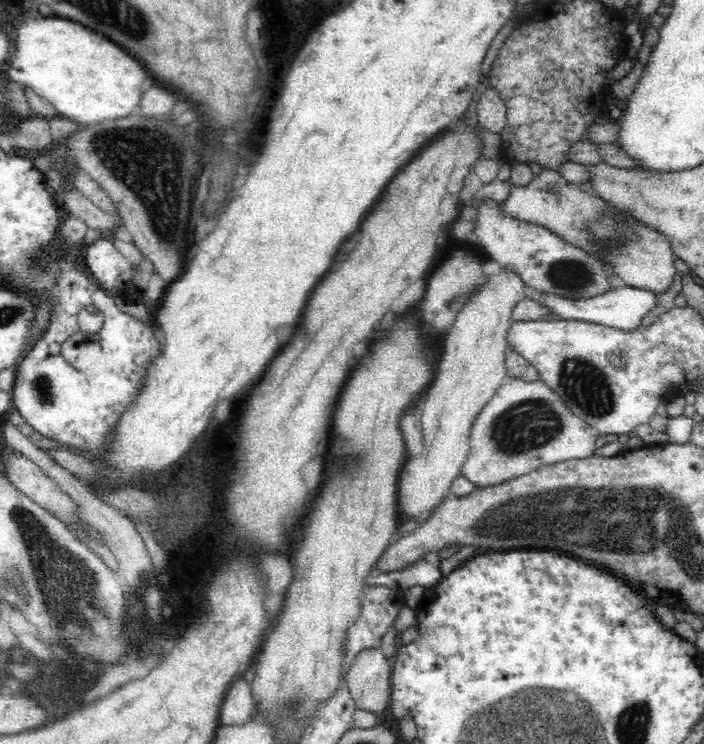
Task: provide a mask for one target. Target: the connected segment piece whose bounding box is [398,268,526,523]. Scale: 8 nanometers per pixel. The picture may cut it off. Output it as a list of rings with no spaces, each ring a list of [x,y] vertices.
[[[502,268],[501,273],[495,275],[487,275],[484,273],[483,276],[485,276],[485,281],[480,283],[475,288],[475,291],[472,291],[469,294],[466,304],[458,310],[458,316],[455,317],[454,324],[452,324],[450,328],[450,332],[443,337],[444,351],[442,352],[442,362],[439,364],[437,379],[433,380],[430,390],[427,392],[427,402],[426,405],[423,406],[420,418],[420,426],[422,426],[423,450],[418,455],[418,458],[414,458],[412,462],[408,462],[408,464],[403,465],[401,479],[398,480],[398,516],[399,520],[402,522],[420,522],[420,518],[422,518],[422,514],[424,514],[426,510],[434,510],[440,502],[445,501],[448,498],[447,495],[451,490],[452,482],[454,482],[454,478],[458,478],[458,476],[460,476],[462,465],[464,464],[464,460],[466,460],[469,449],[471,424],[474,422],[475,416],[479,413],[479,410],[486,405],[488,401],[490,401],[491,395],[495,392],[495,389],[498,388],[498,386],[502,384],[503,380],[507,377],[505,365],[505,350],[507,347],[506,330],[507,326],[514,321],[512,320],[512,310],[514,310],[516,302],[520,302],[522,298],[526,297],[526,286],[524,279],[522,279],[516,271],[512,271],[511,268]]]

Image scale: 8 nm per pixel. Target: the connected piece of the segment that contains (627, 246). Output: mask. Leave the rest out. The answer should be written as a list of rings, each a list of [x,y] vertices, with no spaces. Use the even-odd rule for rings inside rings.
[[[634,224],[634,236],[622,242],[620,252],[613,256],[614,266],[624,285],[652,291],[656,294],[666,292],[672,284],[675,270],[673,249],[664,235],[644,224]]]

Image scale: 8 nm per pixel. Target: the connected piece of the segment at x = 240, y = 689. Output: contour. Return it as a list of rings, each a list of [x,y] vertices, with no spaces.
[[[243,677],[230,684],[220,704],[219,722],[224,726],[242,726],[252,716],[251,686]]]

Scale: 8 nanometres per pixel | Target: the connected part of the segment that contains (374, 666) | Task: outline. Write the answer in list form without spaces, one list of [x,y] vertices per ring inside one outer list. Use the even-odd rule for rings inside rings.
[[[381,647],[364,650],[346,678],[350,696],[358,710],[380,714],[390,704],[390,662]]]

